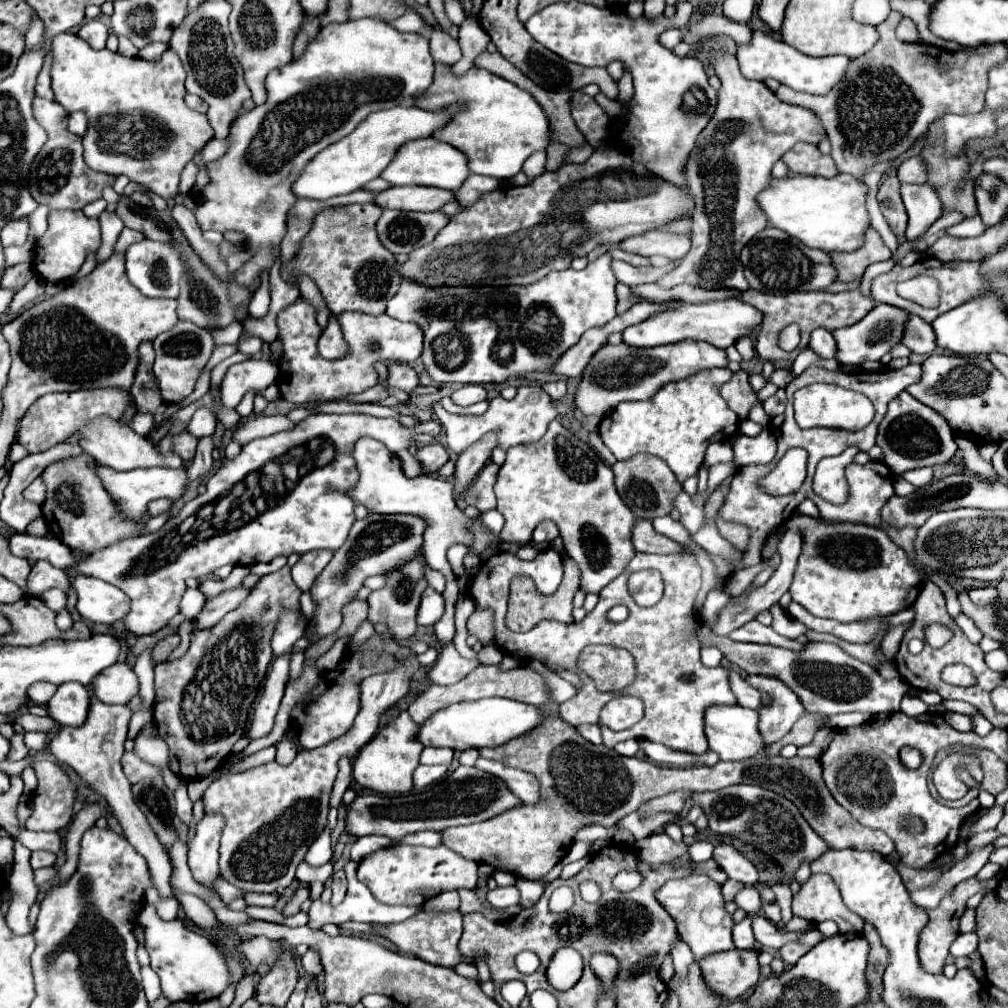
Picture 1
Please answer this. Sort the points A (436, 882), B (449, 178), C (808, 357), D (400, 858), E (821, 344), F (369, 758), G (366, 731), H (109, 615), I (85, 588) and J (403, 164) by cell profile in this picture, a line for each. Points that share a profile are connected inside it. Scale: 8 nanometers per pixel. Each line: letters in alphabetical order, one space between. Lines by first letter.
A D
B J
C
E
F
G
H I

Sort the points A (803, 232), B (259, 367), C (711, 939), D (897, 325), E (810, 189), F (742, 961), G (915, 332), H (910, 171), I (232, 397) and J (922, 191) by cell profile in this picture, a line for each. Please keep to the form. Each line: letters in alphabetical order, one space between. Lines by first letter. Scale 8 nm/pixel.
A E
B I
C
D
F
G
H
J

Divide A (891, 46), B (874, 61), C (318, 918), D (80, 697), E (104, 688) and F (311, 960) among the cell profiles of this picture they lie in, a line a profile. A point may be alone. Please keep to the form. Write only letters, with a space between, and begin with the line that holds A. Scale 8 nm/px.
A B
C
D
E
F

